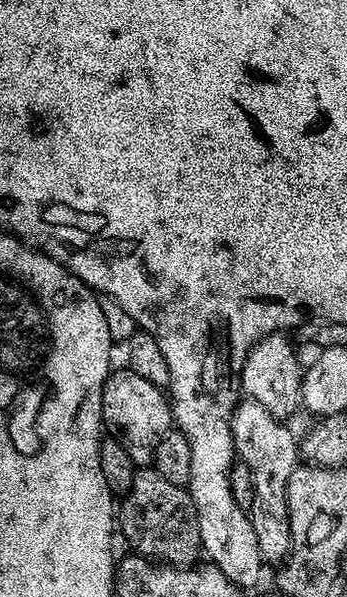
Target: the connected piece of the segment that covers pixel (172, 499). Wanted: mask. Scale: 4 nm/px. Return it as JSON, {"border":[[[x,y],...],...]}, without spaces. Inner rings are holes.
{"border":[[[141,466],[136,471],[129,484],[129,493],[119,500],[119,532],[125,535],[124,543],[140,552],[156,553],[182,564],[198,559],[203,549],[197,511],[188,487],[180,488],[175,482],[167,482],[153,466]]]}

